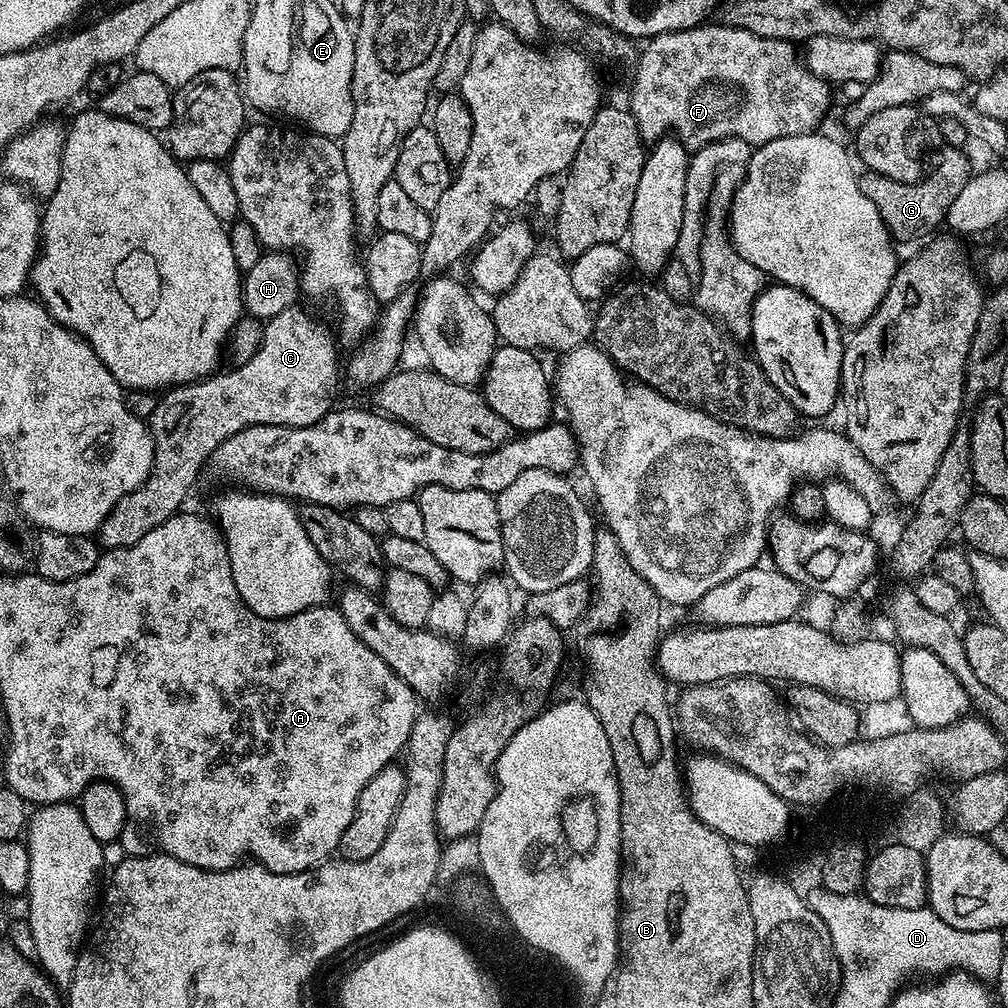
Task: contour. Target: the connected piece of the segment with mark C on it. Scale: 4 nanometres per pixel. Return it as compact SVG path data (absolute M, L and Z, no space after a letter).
M293 306L267 320L263 327L264 337L250 362L195 384L182 384L157 399L156 409L146 420L154 442L152 469L142 486L126 494L106 514L98 533L101 549L134 546L154 526L162 526L162 522L177 515L196 484L196 475L206 468L214 450L238 430L250 426L305 428L333 411L338 340L329 325L319 324L300 306Z

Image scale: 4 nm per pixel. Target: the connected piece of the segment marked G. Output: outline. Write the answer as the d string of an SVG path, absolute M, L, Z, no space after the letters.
M956 146L941 147L931 157L930 171L914 184L903 184L877 172L865 171L859 177L862 194L866 194L866 198L870 198L870 202L874 202L874 206L878 206L878 214L882 214L882 222L897 241L916 240L919 236L924 235L927 237L937 231L935 228L939 224L945 223L950 210L950 202L954 202L954 198L958 198L962 186L966 186L970 175L968 160L960 152L963 151Z

